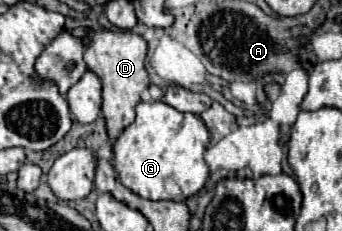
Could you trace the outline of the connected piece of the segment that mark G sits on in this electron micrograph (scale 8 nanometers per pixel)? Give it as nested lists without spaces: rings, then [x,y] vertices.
[[[164,102],[136,106],[136,120],[114,142],[114,168],[126,188],[146,200],[188,200],[210,178],[204,152],[210,132],[198,114],[178,112]]]

